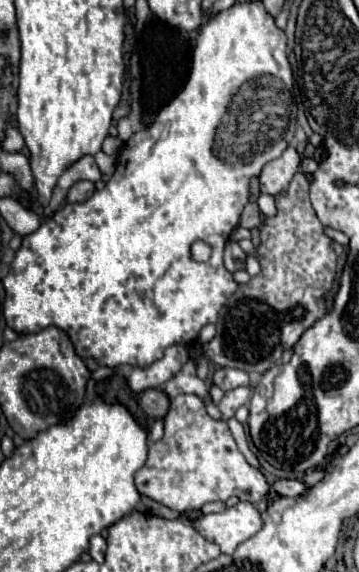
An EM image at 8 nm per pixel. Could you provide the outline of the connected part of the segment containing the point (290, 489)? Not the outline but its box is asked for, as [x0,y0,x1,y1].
[272,479,308,497]

